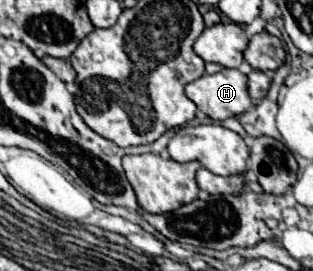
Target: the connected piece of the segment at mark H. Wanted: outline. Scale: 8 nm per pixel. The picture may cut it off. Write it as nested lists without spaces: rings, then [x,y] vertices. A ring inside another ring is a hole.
[[[221,69],[215,75],[203,75],[185,87],[187,97],[213,121],[241,115],[253,103],[247,93],[247,75],[239,69]]]

